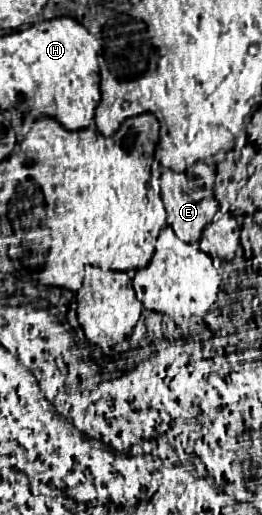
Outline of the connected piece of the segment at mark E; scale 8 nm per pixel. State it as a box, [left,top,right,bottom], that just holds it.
[161,162,217,244]

